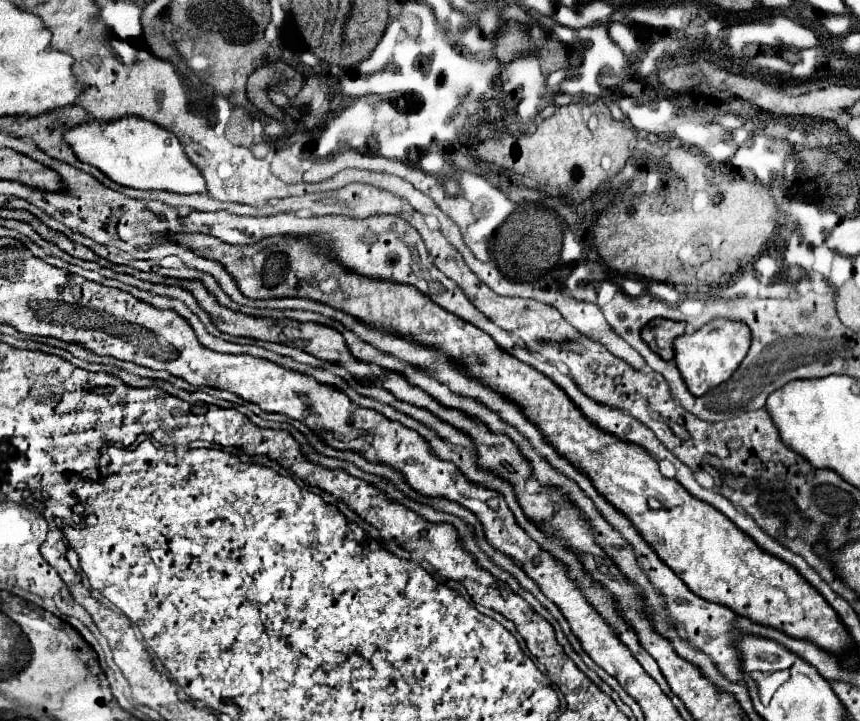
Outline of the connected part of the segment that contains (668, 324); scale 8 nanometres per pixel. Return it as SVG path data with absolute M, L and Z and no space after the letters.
M655 318L651 320L643 332L641 338L665 360L673 360L675 350L673 350L673 340L685 332L685 322L677 320L667 320L667 318Z

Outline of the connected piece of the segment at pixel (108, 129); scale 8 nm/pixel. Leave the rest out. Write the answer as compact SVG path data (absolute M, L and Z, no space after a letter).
M133 114L121 116L121 118L105 122L105 126L93 118L91 122L83 122L83 124L77 124L73 128L65 130L63 138L81 162L87 162L87 164L99 168L105 176L109 176L117 184L141 188L141 190L171 190L171 192L179 192L179 194L207 192L201 172L189 162L189 158L185 156L185 150L181 148L177 136L173 132L149 122L149 120L139 118L139 116L133 116Z

